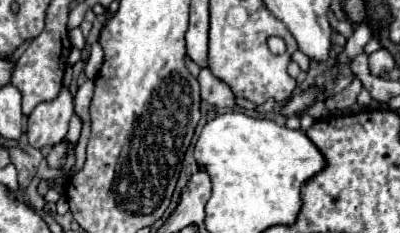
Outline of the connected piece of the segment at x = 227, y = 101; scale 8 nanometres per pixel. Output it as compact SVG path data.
M201 69L199 75L197 75L197 81L199 81L199 87L201 87L201 99L207 101L209 105L213 107L235 107L235 101L233 101L233 93L229 91L229 87L217 79L215 75L211 75L209 69Z

